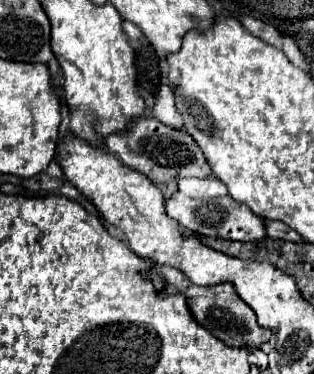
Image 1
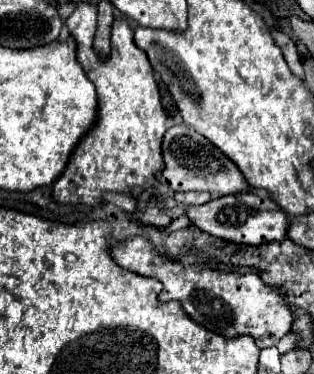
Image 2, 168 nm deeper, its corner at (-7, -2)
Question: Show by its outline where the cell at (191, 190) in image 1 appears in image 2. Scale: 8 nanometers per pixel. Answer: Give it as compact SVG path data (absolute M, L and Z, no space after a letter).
M178 192L174 196L176 202L180 204L186 204L186 206L198 206L198 204L204 204L208 202L212 196L208 192Z

